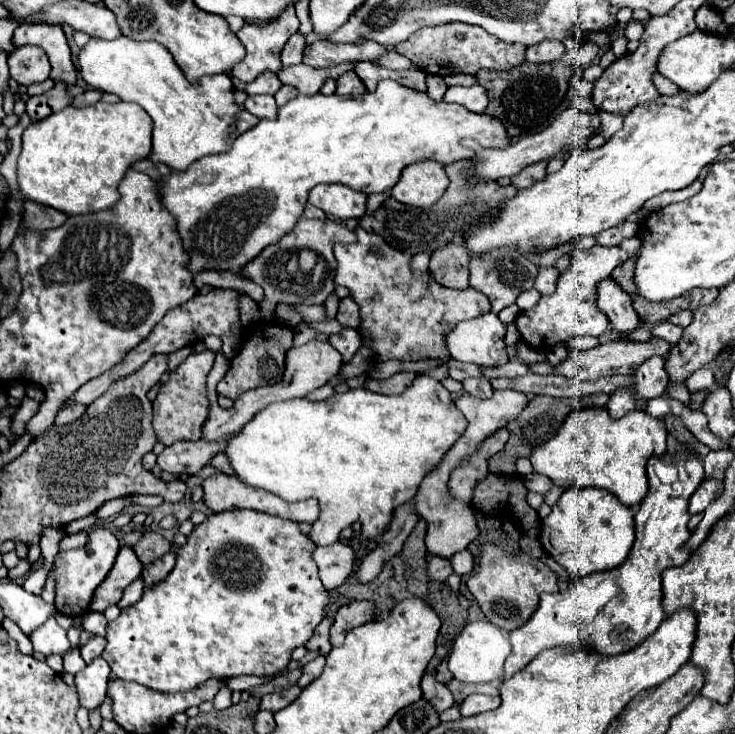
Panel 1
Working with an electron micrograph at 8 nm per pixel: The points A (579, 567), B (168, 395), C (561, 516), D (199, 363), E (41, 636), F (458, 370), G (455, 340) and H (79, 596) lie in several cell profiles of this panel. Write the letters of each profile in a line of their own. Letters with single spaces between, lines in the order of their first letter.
A C
B D
E
F
G
H

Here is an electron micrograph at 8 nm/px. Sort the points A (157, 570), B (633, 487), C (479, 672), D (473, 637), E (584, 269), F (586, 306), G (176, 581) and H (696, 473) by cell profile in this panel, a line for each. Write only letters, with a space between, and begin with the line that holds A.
A
B
C D
E F
G
H

